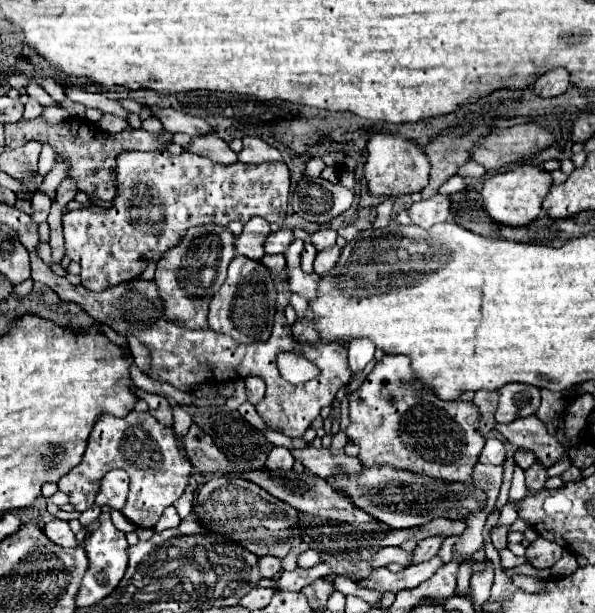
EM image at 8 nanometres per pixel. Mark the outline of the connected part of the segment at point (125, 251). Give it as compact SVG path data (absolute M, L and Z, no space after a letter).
M126 151L118 153L118 197L114 197L112 211L106 215L92 213L88 209L66 211L62 225L64 225L64 239L66 239L66 255L72 261L82 265L82 285L90 291L104 291L110 285L120 281L138 277L150 261L158 261L162 253L174 247L186 229L194 225L218 223L228 225L232 221L246 223L252 217L260 215L268 223L282 225L286 219L286 203L290 191L290 175L284 163L262 163L262 165L248 165L248 163L234 163L234 165L218 165L204 155L184 151L182 155L170 155L166 151L158 153L142 153L142 151Z

